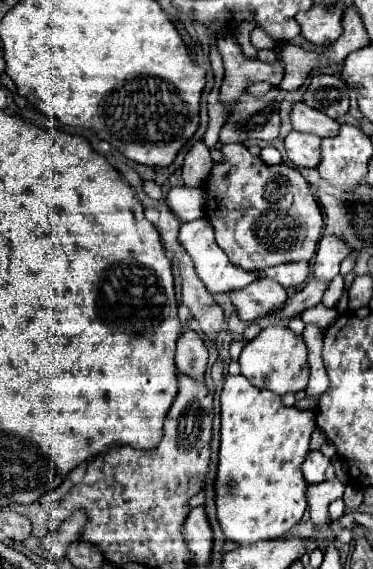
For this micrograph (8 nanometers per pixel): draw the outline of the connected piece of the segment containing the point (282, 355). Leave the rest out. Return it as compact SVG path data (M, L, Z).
M273 323L265 327L253 341L247 341L247 345L241 351L239 365L241 373L259 389L267 389L279 395L285 393L297 393L307 387L309 381L309 351L303 341L303 335L293 333L289 327Z

